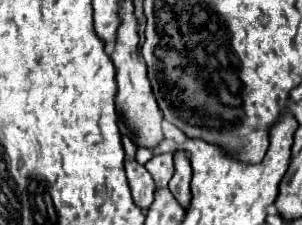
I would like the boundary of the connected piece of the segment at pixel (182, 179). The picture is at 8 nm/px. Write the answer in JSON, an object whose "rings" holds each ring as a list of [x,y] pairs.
{"rings":[[[174,151],[174,177],[170,179],[170,191],[180,201],[182,207],[188,207],[190,203],[190,177],[192,167],[184,151]]]}

